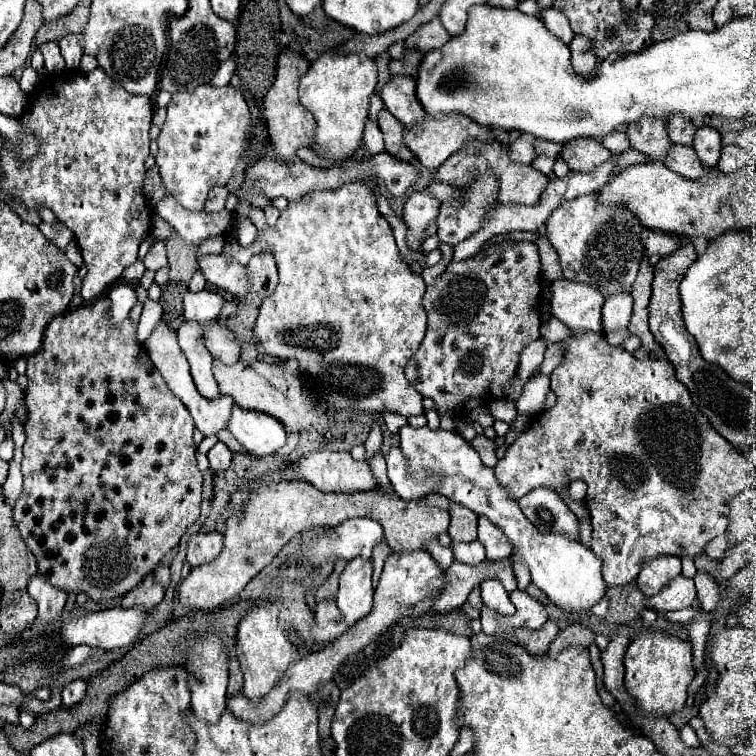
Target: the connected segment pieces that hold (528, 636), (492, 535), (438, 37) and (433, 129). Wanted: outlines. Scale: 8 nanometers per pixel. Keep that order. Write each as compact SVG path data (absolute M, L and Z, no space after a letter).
M548 620L540 630L522 630L518 628L516 630L516 636L518 636L518 642L526 646L526 650L530 654L544 654L550 646L550 642L558 636L560 628L556 626L556 622Z
M478 518L478 540L486 548L486 560L504 560L512 556L512 544L508 542L506 534L490 524L488 518Z
M432 18L428 24L422 24L410 38L406 38L404 48L428 54L430 50L444 46L450 40L450 34L440 24L442 22L438 22L438 18Z
M426 114L422 122L416 122L412 126L404 128L404 144L414 152L414 156L430 170L440 168L440 164L446 162L454 152L458 152L468 138L486 142L490 138L490 128L480 126L476 122L462 116L462 114L446 114L446 116L432 116Z

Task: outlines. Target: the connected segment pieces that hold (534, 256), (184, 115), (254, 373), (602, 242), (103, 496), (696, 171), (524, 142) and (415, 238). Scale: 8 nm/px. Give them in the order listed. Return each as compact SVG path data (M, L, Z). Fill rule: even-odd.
M496 242L468 260L448 264L446 272L426 288L422 298L422 308L428 316L426 336L404 370L412 388L422 398L432 398L440 416L462 414L466 410L466 402L474 398L508 398L512 380L520 366L522 350L540 338L540 292L540 258L536 244L532 242Z
M198 86L194 92L178 92L172 94L172 102L168 106L166 124L158 136L158 156L156 164L160 168L160 176L168 194L172 194L184 208L188 210L204 210L204 202L208 190L212 186L224 186L232 176L238 160L242 158L248 145L252 128L250 110L238 90L232 86Z
M214 358L212 370L218 382L220 394L232 396L240 408L258 410L258 412L278 418L284 424L286 432L300 432L308 428L328 426L328 416L316 408L316 396L308 394L306 388L302 386L296 362L286 362L284 366L282 364L278 366L278 364L266 364L266 362L252 360L250 364L244 366L244 362L238 360L236 364L226 366L218 358Z
M590 192L582 198L562 202L562 206L558 206L558 210L554 210L554 214L550 214L550 218L546 220L546 236L560 256L564 278L572 282L586 282L590 286L598 286L606 296L630 290L632 282L636 280L638 266L644 256L640 232L642 232L642 226L638 218L632 212L628 212L624 204L616 202L616 204L606 206L598 200L598 192Z
M106 296L58 314L50 326L46 328L44 342L38 354L28 356L28 386L26 386L26 410L28 418L24 424L26 430L26 444L24 444L24 460L22 460L22 474L24 474L24 490L14 504L14 518L26 546L32 550L38 562L38 572L46 576L54 586L62 588L64 592L86 592L92 600L100 598L116 598L128 594L136 588L160 560L170 552L182 538L182 534L192 526L200 516L200 502L202 502L202 472L196 466L196 448L192 442L194 424L186 410L186 406L170 392L164 378L158 374L156 366L150 362L144 346L136 338L136 322L126 318L118 326L110 326L110 300Z
M670 146L668 154L662 160L672 172L688 178L688 180L698 180L702 178L702 174L712 172L712 168L702 166L702 162L698 162L698 156L692 148L688 146Z
M522 134L516 142L512 142L512 158L522 164L532 164L540 154L536 152L536 138L530 134Z
M414 192L408 198L408 202L404 206L404 222L408 226L408 236L406 236L408 246L412 246L412 248L422 246L422 242L420 242L422 232L430 222L436 220L438 208L440 208L440 202L436 198L432 198L428 192Z

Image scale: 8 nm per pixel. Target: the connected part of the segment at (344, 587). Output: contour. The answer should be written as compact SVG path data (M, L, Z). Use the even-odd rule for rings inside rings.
M362 558L350 560L340 576L340 590L336 598L336 606L350 626L370 614L372 594L372 564Z

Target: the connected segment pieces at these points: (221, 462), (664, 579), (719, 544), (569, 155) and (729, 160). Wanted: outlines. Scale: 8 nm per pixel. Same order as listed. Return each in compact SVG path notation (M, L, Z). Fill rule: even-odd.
M218 442L210 452L208 452L208 460L210 460L210 468L216 470L226 470L230 468L232 462L232 452L226 448L226 444Z
M674 556L652 558L642 566L636 578L636 586L642 590L644 596L654 596L668 582L672 582L680 574L680 570L682 570L680 558L674 558Z
M722 534L722 536L714 538L714 540L706 546L704 554L706 554L708 558L712 558L712 560L722 560L724 550L726 550L726 534Z
M574 138L564 144L560 158L574 172L594 172L610 158L610 150L606 150L598 138Z
M724 146L722 148L722 156L720 156L720 162L718 162L718 170L722 172L736 172L740 168L744 168L746 164L752 162L752 154L744 148L738 148L738 146Z

